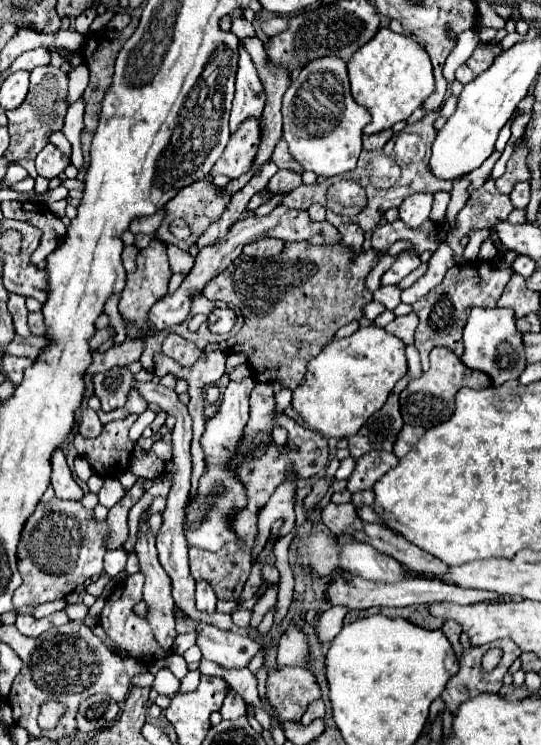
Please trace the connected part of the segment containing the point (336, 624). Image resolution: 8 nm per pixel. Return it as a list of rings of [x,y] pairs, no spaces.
[[[335,605],[331,609],[327,609],[319,621],[317,621],[317,633],[319,633],[319,639],[321,641],[331,641],[335,639],[335,635],[341,631],[343,627],[343,617],[347,615],[347,607],[343,605]]]

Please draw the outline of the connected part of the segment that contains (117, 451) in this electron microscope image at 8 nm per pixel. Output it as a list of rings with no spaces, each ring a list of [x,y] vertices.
[[[127,415],[125,419],[111,421],[103,427],[97,439],[75,437],[75,447],[81,457],[85,457],[91,469],[101,477],[119,477],[127,467],[133,451],[133,441],[129,439],[129,429],[137,421],[137,415]]]

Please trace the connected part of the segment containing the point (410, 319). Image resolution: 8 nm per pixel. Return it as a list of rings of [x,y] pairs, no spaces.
[[[411,311],[409,315],[395,317],[395,319],[385,327],[385,331],[397,335],[405,345],[411,345],[411,343],[413,343],[413,335],[415,335],[417,325],[419,325],[419,317]]]

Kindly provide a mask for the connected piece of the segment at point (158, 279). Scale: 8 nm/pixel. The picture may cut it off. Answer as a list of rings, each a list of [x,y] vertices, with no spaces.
[[[153,239],[149,243],[147,249],[143,249],[137,257],[137,271],[127,275],[127,285],[125,291],[121,293],[121,301],[119,301],[119,313],[123,315],[125,323],[127,323],[127,335],[135,337],[143,331],[149,329],[147,323],[147,313],[153,307],[153,303],[157,303],[161,297],[167,294],[169,281],[173,272],[169,266],[169,259],[167,259],[167,245],[159,239]]]

